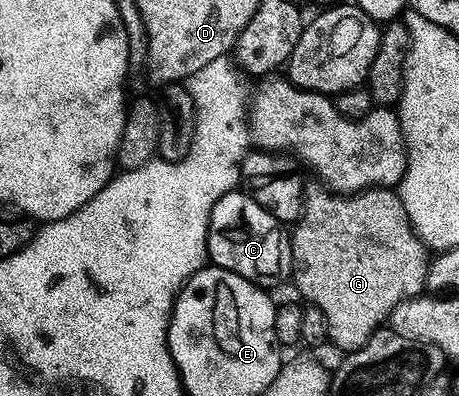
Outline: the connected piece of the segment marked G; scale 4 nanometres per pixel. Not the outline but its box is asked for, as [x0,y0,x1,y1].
[291,178,431,352]

